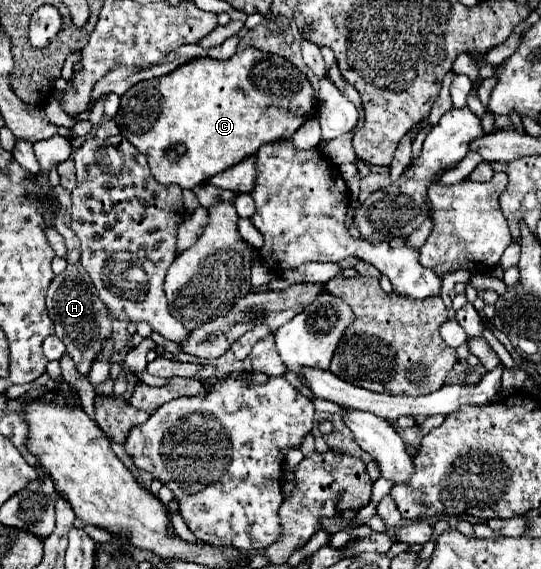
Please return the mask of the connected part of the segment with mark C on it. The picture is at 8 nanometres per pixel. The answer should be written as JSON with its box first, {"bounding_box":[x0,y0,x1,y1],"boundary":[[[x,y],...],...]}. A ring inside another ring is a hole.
{"bounding_box":[115,49,313,189],"boundary":[[[245,49],[225,61],[209,57],[193,59],[169,75],[135,83],[121,97],[115,123],[121,129],[121,135],[147,157],[151,175],[161,185],[193,189],[245,157],[255,155],[261,145],[291,137],[307,121],[313,109],[313,87],[297,67],[279,55],[263,53],[259,49]]]}

